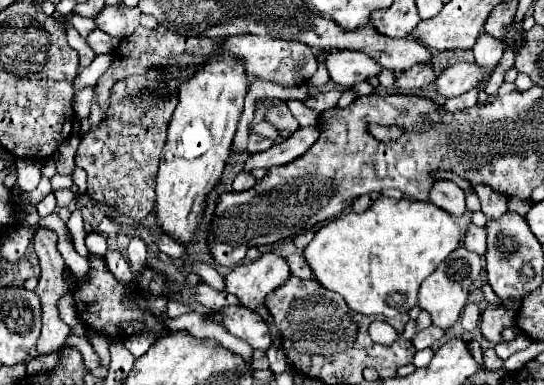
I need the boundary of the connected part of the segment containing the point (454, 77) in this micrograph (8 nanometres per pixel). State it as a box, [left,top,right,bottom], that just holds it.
[435,62,487,100]

